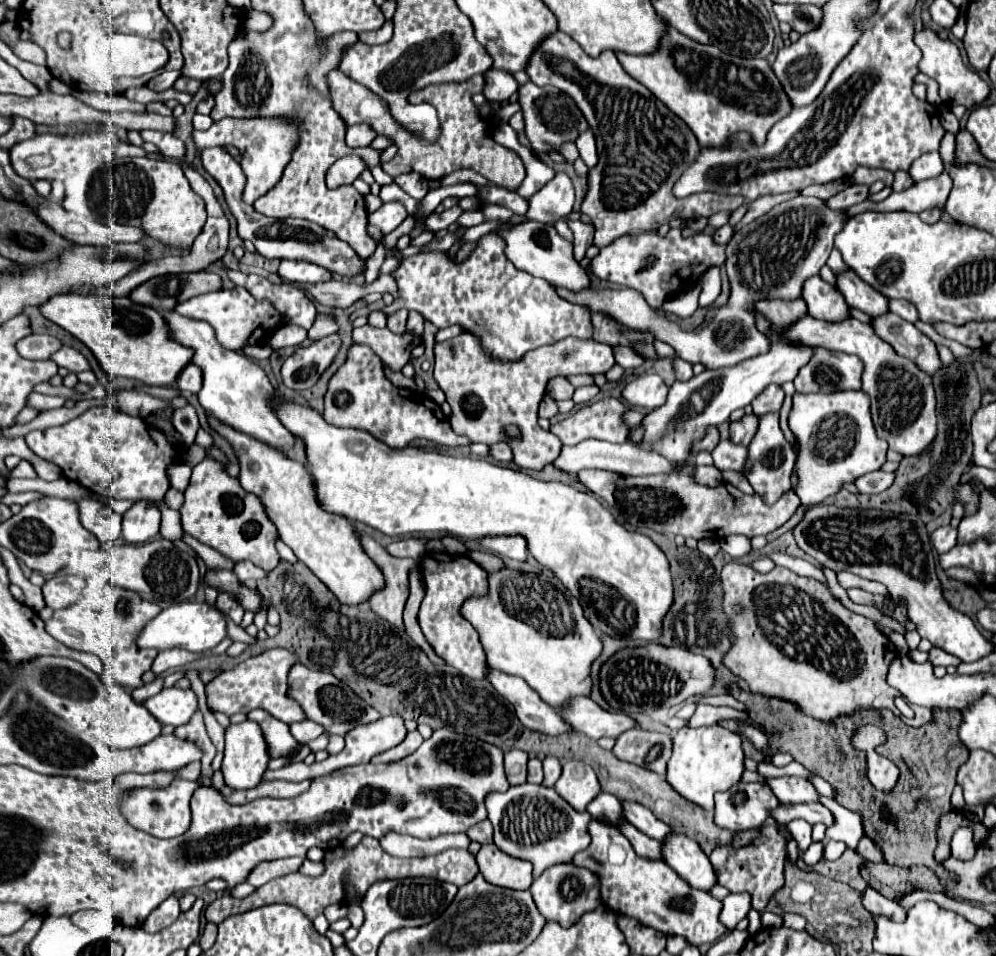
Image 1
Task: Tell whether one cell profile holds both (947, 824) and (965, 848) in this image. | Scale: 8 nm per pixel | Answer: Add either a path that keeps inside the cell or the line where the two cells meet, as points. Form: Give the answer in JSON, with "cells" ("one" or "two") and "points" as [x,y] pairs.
{"cells":"two","points":[[951,855],[952,849],[950,844],[952,836],[956,833],[956,830],[964,826],[971,826]]}

